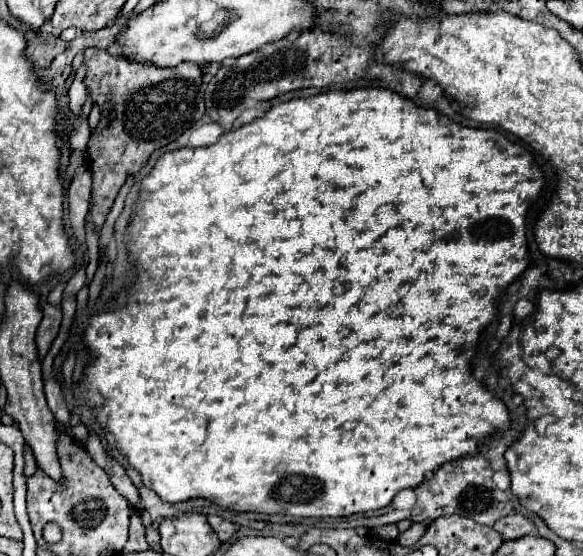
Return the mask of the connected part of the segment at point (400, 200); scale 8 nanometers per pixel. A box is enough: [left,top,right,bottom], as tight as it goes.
[76,88,548,518]

